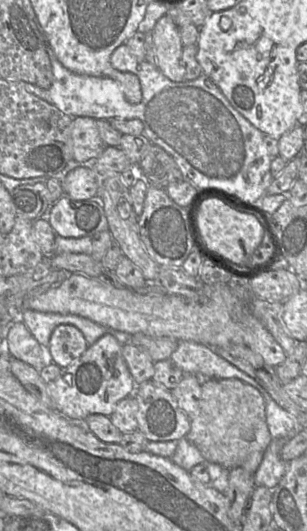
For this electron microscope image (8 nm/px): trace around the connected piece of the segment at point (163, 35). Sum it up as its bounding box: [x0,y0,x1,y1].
[152,16,186,82]

